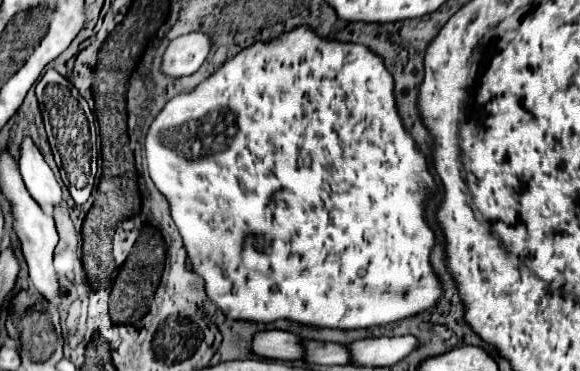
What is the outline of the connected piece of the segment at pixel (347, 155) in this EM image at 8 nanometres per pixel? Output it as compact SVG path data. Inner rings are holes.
M307 26L295 28L293 32L281 36L279 40L259 42L251 48L245 48L235 58L227 60L209 80L199 84L195 90L171 98L163 110L151 122L145 136L145 158L147 170L161 194L171 204L171 216L183 236L189 262L193 270L205 280L207 296L231 318L251 320L251 322L275 322L281 318L321 326L321 328L369 328L377 324L389 324L393 320L403 320L417 312L423 312L437 304L441 298L441 282L435 276L429 252L431 244L425 236L433 236L425 222L425 207L429 196L435 192L435 180L429 176L430 160L428 155L420 152L412 136L409 136L401 124L393 102L393 78L385 70L383 60L375 56L369 48L361 44L337 42L319 38ZM305 166L317 172L321 188L309 204L299 202L301 198L301 178L305 176ZM247 236L263 236L269 246L265 252L257 252L245 246Z

